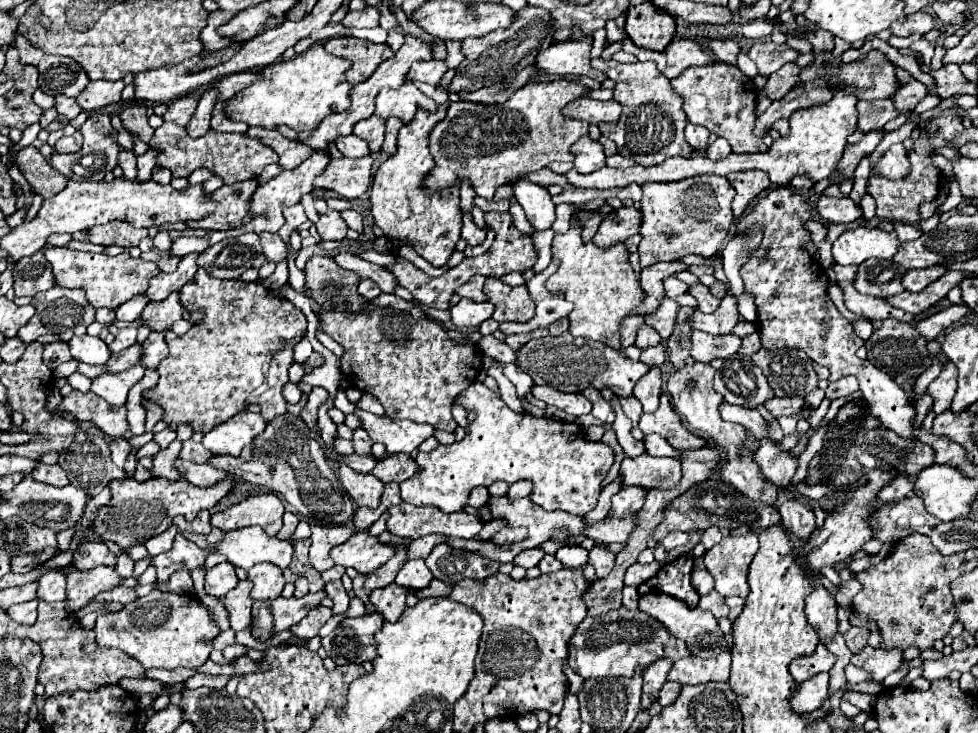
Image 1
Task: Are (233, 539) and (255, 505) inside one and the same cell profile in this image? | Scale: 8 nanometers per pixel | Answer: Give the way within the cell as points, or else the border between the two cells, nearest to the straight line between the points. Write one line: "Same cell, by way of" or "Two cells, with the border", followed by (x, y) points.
Two cells, with the border (224, 532), (258, 525), (262, 527), (264, 532), (268, 533), (268, 536), (276, 537)

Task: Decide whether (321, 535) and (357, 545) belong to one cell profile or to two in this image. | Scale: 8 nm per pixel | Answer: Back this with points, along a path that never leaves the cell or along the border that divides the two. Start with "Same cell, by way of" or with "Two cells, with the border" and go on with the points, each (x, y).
Two cells, with the border (335, 565), (334, 560), (329, 555), (331, 549), (349, 540), (353, 536), (354, 530)

